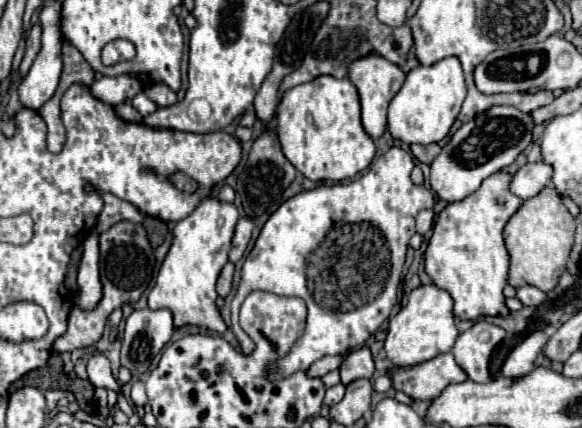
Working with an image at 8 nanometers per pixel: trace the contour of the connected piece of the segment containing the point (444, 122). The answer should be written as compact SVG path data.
M446 57L436 61L430 67L418 65L406 75L404 85L394 95L388 107L388 131L394 139L400 139L402 143L438 143L442 141L452 123L456 121L462 101L466 97L466 83L462 65L456 57Z

